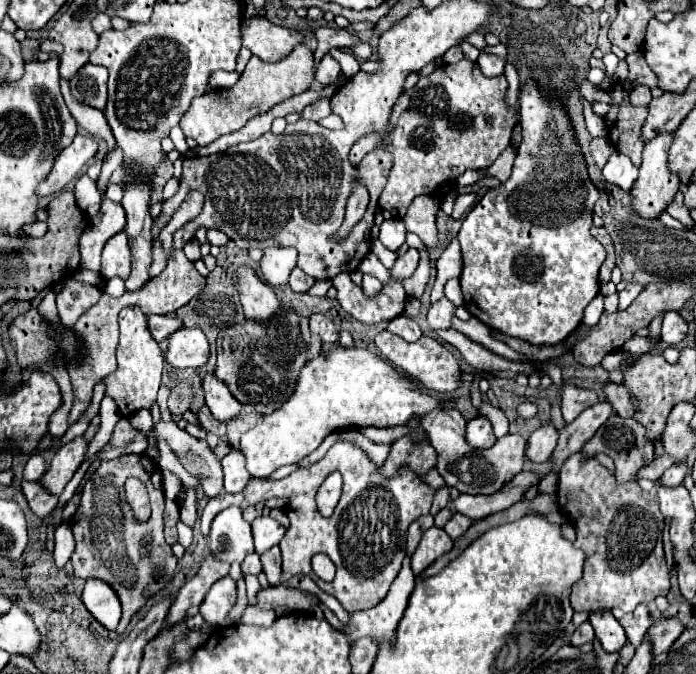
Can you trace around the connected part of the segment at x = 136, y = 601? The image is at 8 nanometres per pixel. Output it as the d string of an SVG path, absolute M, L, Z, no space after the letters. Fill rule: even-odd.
M125 455L113 461L101 461L83 487L81 507L71 519L71 529L77 543L71 555L73 573L81 579L97 577L115 587L123 605L123 617L117 625L117 633L123 633L133 613L143 607L145 601L163 587L163 583L167 583L169 573L175 571L177 565L171 545L163 539L163 487L159 465L147 455ZM129 477L143 481L149 491L153 513L147 523L137 523L125 501L123 483ZM147 537L149 543L143 545ZM157 571L161 571L163 577L155 579Z

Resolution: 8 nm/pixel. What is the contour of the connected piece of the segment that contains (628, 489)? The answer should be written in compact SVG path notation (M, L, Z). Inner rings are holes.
M581 453L571 455L559 469L557 483L557 501L559 509L567 513L577 529L575 547L585 551L585 571L583 579L579 579L571 591L571 605L575 611L593 613L599 609L615 609L633 611L639 603L649 605L657 595L667 595L669 591L669 571L665 565L661 531L663 531L663 515L659 511L657 493L645 493L639 489L637 481L631 483L615 483L615 477L607 467L603 467L595 457L585 459Z

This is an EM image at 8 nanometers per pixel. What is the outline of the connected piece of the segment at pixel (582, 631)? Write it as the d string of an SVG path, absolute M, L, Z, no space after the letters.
M585 621L581 627L575 629L575 633L573 633L573 637L571 637L571 645L573 645L573 647L579 647L579 645L583 645L583 643L591 643L593 639L595 639L595 631L593 631L591 623Z

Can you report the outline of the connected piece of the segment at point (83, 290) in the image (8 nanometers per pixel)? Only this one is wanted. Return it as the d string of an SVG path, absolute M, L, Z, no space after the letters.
M67 279L57 295L59 317L65 325L73 325L101 297L101 289L77 279Z

